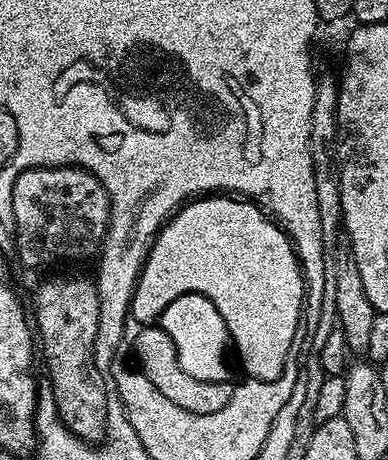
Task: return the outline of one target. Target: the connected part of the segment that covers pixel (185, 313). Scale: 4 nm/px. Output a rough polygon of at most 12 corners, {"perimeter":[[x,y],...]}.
{"perimeter":[[181,294],[158,325],[194,380],[231,382],[232,340],[216,305]]}

